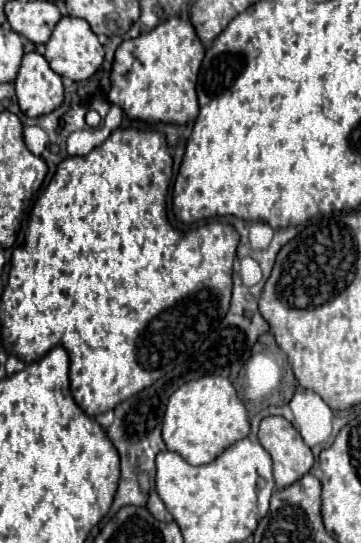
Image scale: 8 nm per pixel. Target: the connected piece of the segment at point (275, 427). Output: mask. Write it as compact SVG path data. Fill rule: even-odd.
M265 416L261 420L259 442L273 458L277 488L291 486L313 466L311 448L283 416Z

